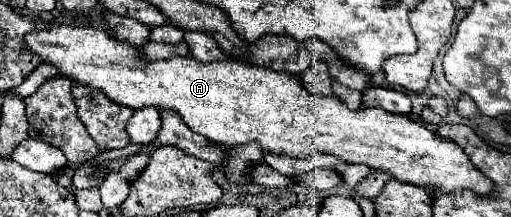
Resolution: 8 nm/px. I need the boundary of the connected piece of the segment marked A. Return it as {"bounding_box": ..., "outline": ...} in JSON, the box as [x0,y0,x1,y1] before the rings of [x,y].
{"bounding_box":[26,23,494,195],"outline":[[[60,23],[48,25],[46,29],[36,29],[26,33],[26,47],[34,51],[42,59],[56,67],[64,77],[82,87],[92,87],[96,91],[106,93],[110,101],[120,103],[124,107],[142,109],[172,109],[178,111],[182,121],[198,135],[214,141],[222,147],[238,147],[242,143],[260,143],[264,153],[278,153],[292,159],[306,159],[314,151],[334,155],[350,165],[366,165],[376,171],[386,171],[394,179],[402,183],[412,183],[430,191],[454,193],[462,189],[470,189],[476,195],[492,195],[494,181],[484,177],[474,165],[470,165],[468,155],[450,139],[442,139],[436,131],[418,123],[410,115],[394,115],[380,109],[358,109],[350,111],[336,95],[332,97],[316,97],[300,87],[300,77],[290,73],[278,73],[272,69],[246,65],[240,61],[214,61],[202,63],[194,57],[172,57],[166,61],[148,61],[138,55],[138,47],[130,47],[130,43],[116,41],[110,31],[92,25],[76,25],[76,23]]]}

